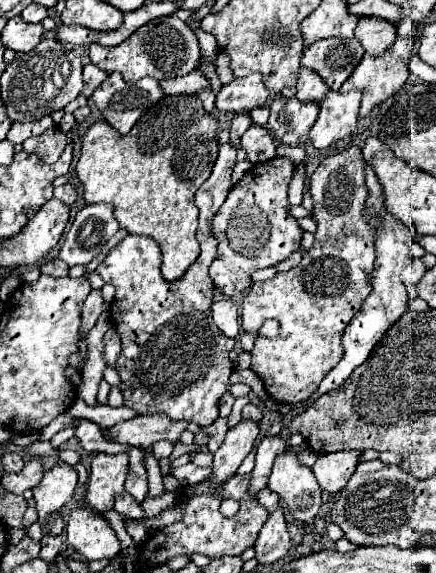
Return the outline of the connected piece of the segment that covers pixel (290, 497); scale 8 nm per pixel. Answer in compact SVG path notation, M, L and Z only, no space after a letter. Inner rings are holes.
M282 453L276 457L268 489L278 493L282 507L294 521L312 521L322 505L320 485L316 483L310 467L300 465L294 453Z

